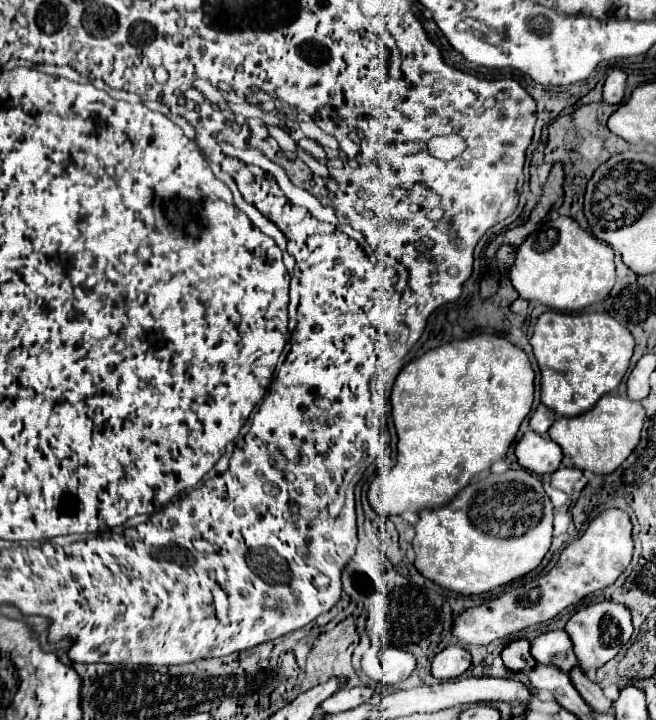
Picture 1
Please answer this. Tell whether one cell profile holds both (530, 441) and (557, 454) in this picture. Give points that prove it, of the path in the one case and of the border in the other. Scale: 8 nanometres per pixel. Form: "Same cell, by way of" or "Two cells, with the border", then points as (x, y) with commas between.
Same cell, by way of (534, 452)

